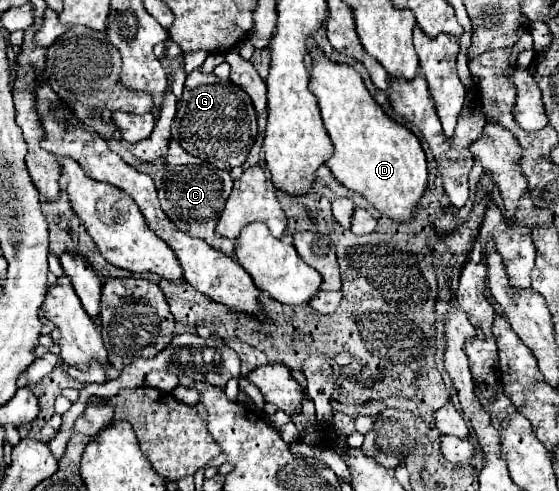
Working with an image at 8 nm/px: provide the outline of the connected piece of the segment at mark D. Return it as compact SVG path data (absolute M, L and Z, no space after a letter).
M314 41L308 43L308 51L314 61L310 91L318 97L324 127L334 143L334 153L326 167L346 189L360 193L382 215L402 223L402 219L412 215L412 207L420 201L428 179L426 157L418 137L382 111L352 65L330 61Z

